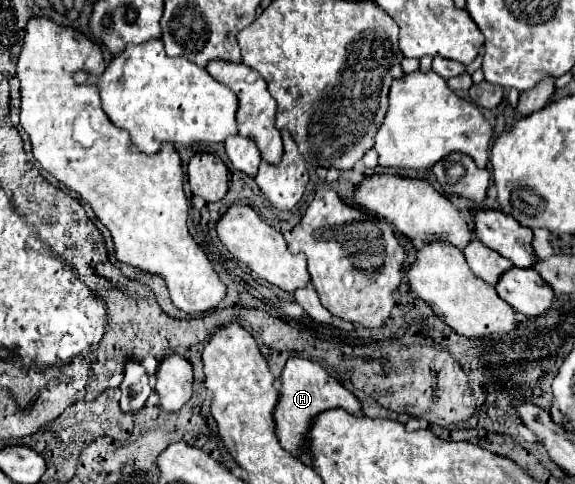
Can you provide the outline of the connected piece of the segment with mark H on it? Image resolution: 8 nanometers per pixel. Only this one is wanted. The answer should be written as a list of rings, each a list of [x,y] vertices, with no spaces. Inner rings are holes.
[[[293,356],[287,360],[285,370],[279,378],[279,404],[275,408],[275,422],[277,422],[277,438],[281,442],[281,448],[291,452],[293,456],[301,458],[301,460],[309,460],[311,452],[307,446],[307,434],[309,428],[313,424],[313,420],[331,408],[343,408],[349,414],[359,414],[361,412],[361,402],[345,388],[341,386],[333,376],[329,376],[329,372],[313,362],[313,360],[305,360],[299,356]]]

